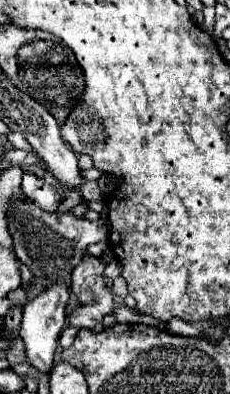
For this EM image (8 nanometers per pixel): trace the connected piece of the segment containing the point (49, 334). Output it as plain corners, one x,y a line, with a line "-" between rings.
54,284
24,306
20,338
26,344
26,354
28,354
30,364
38,366
39,371
42,371
40,368
44,368
44,372
49,372
54,365
54,352
56,352
56,346
58,346
58,338
60,338
60,332
66,324
68,298
70,298
68,286
66,284

